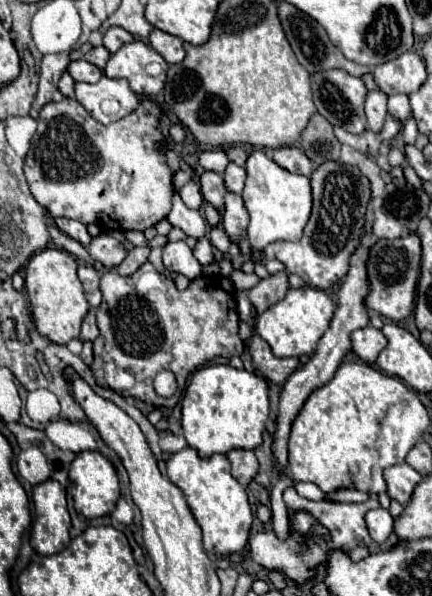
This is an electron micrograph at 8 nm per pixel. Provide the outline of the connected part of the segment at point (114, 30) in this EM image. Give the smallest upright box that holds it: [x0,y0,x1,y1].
[104,27,134,53]

